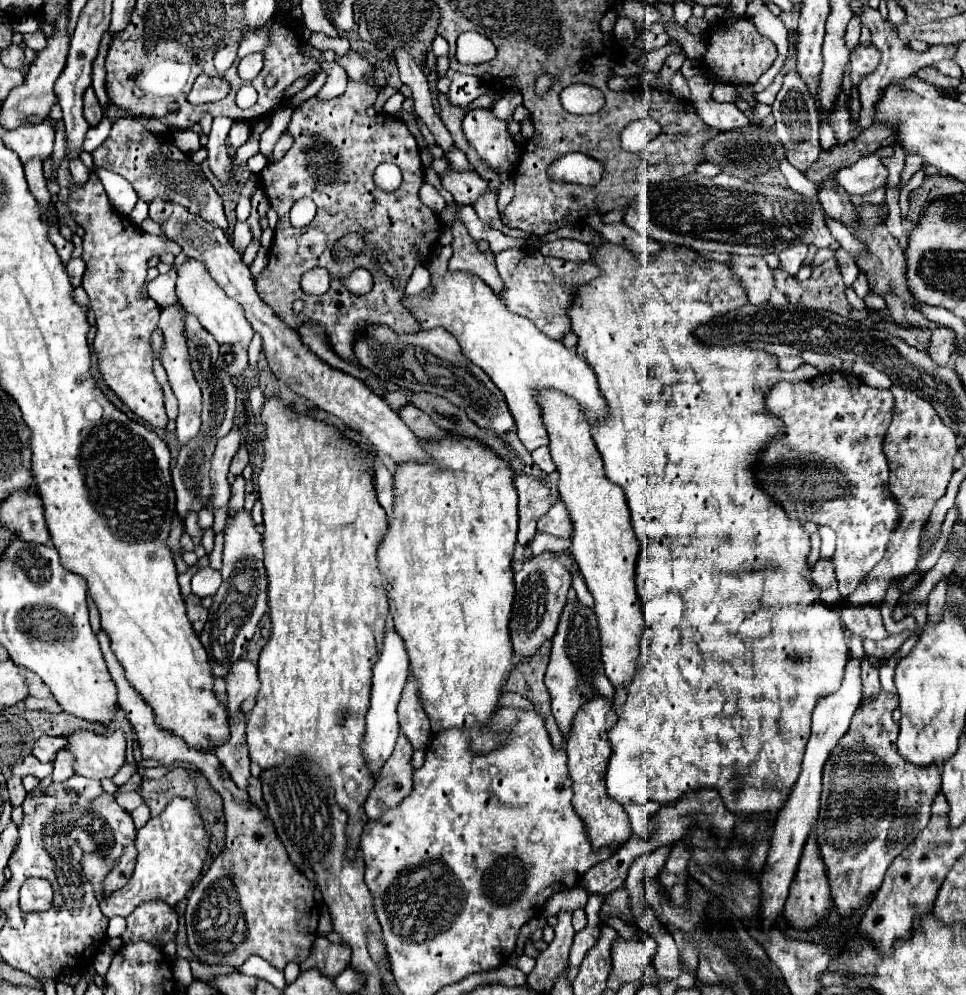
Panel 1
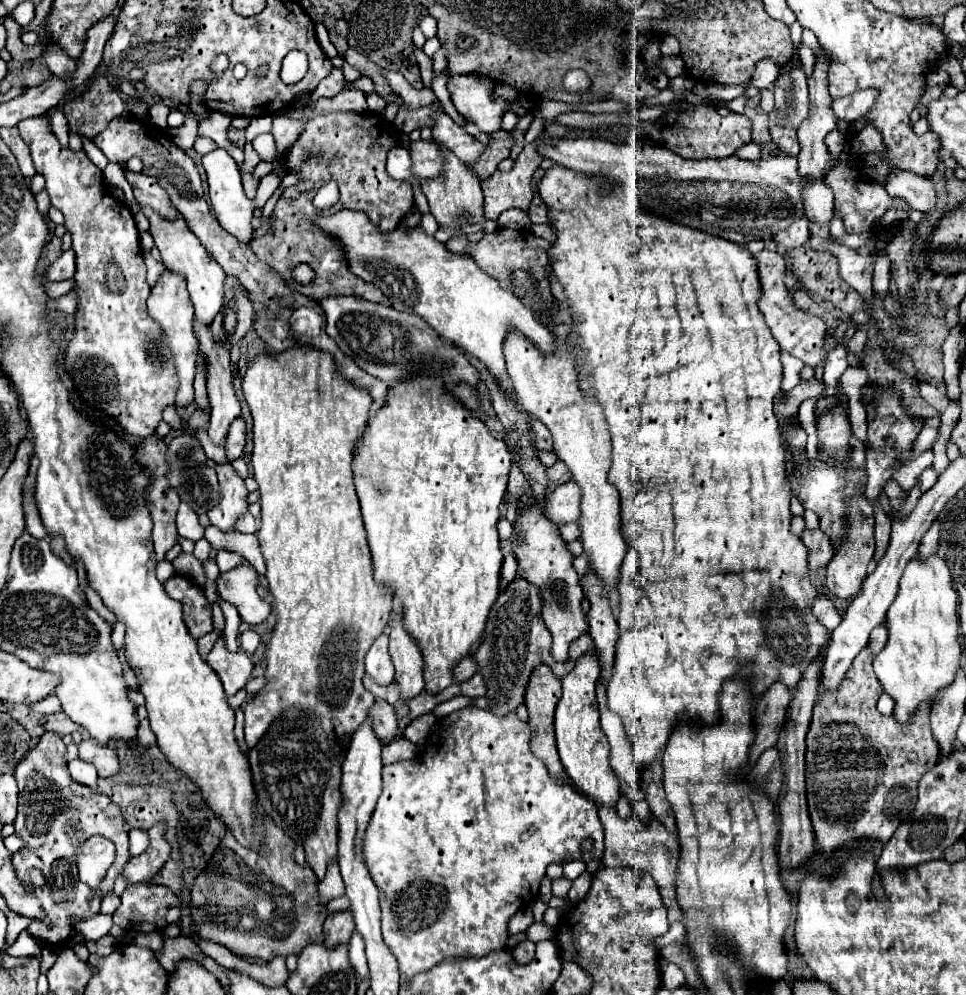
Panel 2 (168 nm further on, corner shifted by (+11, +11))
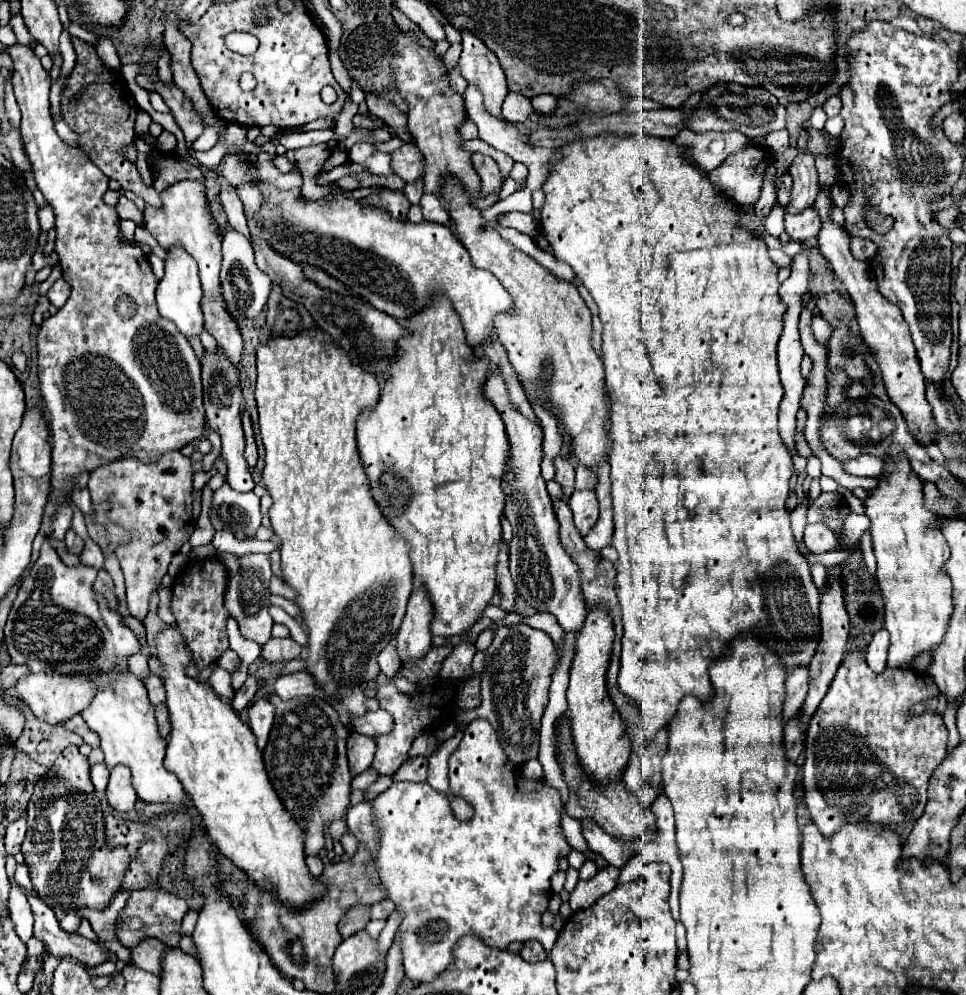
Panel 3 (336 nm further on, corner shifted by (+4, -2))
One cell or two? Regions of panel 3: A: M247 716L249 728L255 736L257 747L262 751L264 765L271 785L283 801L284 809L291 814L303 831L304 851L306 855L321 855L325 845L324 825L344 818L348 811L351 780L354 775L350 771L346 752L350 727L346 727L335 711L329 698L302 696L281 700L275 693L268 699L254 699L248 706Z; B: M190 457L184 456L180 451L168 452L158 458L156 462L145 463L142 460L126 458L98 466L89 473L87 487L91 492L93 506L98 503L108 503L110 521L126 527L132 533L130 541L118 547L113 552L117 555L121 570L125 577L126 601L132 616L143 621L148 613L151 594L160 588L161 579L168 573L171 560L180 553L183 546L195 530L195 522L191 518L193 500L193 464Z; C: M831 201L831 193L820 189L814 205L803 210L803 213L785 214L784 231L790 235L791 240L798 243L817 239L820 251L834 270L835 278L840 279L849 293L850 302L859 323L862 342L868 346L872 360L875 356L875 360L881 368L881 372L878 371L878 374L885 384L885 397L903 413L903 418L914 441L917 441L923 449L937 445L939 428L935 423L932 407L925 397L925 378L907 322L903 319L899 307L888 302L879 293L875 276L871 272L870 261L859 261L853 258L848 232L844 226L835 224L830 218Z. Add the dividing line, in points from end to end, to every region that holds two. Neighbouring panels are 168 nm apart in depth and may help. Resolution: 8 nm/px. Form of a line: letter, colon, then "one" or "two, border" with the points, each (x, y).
A: two, border (268, 699), (274, 707), (274, 715), (267, 741), (262, 751)
B: one
C: two, border (814, 204), (821, 222), (816, 238)

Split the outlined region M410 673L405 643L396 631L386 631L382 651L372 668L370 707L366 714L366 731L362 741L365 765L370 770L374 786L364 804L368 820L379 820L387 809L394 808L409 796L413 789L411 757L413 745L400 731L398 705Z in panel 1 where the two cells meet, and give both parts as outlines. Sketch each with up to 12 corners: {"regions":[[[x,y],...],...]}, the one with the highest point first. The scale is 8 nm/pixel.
{"regions":[[[386,631],[372,668],[362,741],[374,782],[401,732],[409,673],[403,639]],[[400,732],[365,801],[381,819],[411,793],[413,745]]]}

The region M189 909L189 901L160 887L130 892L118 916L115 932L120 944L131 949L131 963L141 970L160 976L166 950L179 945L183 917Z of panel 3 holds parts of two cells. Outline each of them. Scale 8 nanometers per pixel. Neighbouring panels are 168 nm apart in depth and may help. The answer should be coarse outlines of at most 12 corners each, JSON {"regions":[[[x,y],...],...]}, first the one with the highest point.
{"regions":[[[160,887],[134,890],[116,937],[178,947],[189,901]],[[153,937],[131,948],[131,963],[160,976],[170,947]]]}

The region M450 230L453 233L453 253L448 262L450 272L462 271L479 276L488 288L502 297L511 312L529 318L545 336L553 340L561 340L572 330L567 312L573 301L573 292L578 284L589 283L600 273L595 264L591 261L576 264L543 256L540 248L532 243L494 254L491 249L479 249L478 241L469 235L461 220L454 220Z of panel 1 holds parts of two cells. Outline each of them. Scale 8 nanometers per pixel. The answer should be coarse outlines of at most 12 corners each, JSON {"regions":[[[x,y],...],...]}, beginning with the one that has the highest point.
{"regions":[[[454,220],[450,272],[479,276],[493,292],[503,280],[491,249],[480,250]],[[532,243],[499,252],[499,295],[545,336],[572,330],[578,284],[600,273],[543,256]]]}

